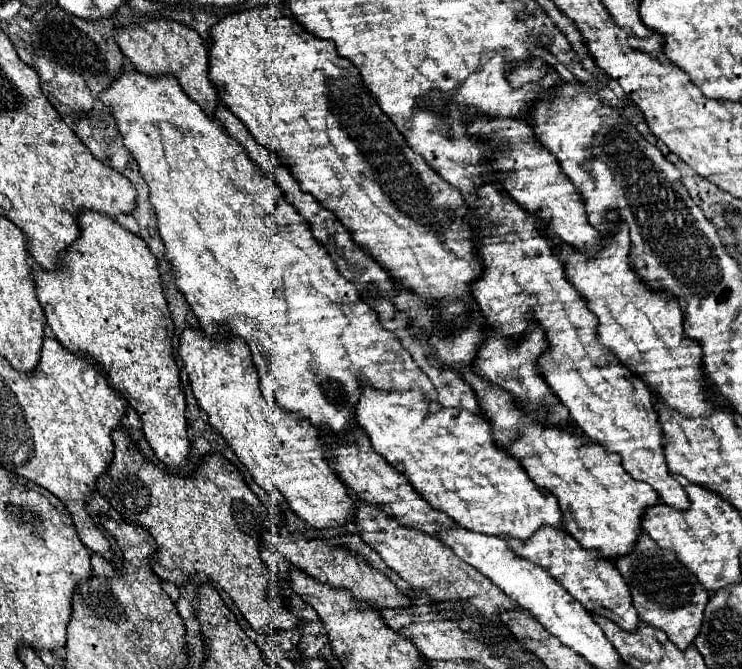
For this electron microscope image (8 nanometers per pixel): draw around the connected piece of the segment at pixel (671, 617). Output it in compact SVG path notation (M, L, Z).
M647 532L639 534L635 548L627 556L619 556L615 566L629 586L639 618L659 630L665 630L669 640L677 644L677 648L685 650L699 634L703 610L709 600L709 592L699 584L699 580L677 560L675 552L659 548Z

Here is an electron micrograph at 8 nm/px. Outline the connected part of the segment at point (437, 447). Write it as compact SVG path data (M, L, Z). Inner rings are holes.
M363 384L363 392L355 406L355 420L367 432L375 452L381 454L399 472L403 472L411 486L417 488L417 492L435 510L445 512L457 524L463 524L465 528L481 534L515 536L521 540L529 538L543 524L555 528L563 526L555 496L545 488L535 486L519 460L493 444L491 426L481 414L473 414L463 408L441 408L435 414L429 414L429 400L419 388L405 392L385 392L373 388L371 384Z

